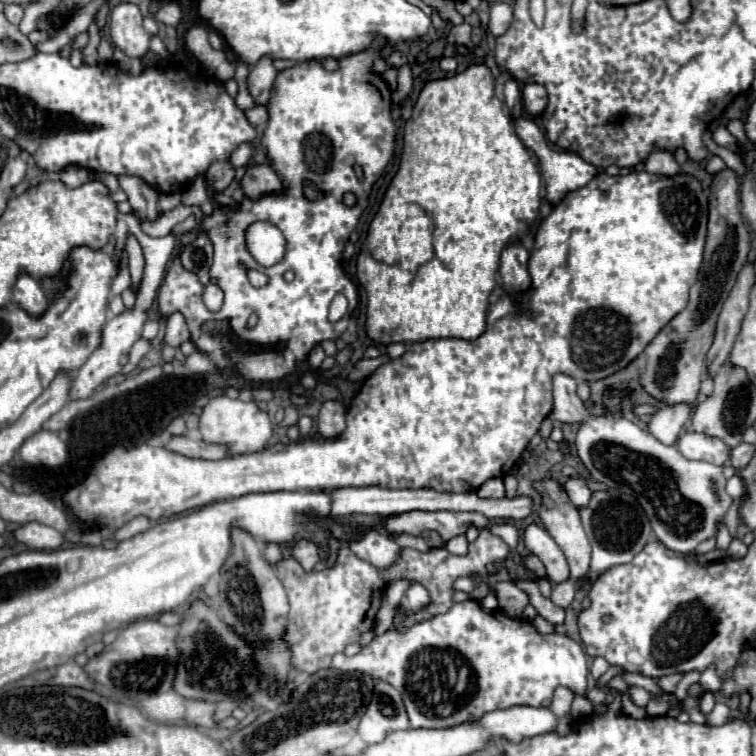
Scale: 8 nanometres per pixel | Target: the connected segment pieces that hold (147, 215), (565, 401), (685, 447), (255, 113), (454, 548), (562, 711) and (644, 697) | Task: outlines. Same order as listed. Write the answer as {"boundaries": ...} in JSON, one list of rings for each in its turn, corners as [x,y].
{"boundaries":[[[[120,176],[118,182],[120,188],[128,194],[128,202],[140,224],[148,220],[154,222],[160,218],[160,206],[158,206],[160,194],[152,186],[148,186],[142,178],[136,176]]],[[[556,374],[554,408],[548,418],[560,424],[580,424],[584,416],[586,416],[586,408],[576,394],[576,380],[568,378],[566,374]]],[[[686,432],[678,440],[678,450],[688,460],[704,460],[716,466],[724,466],[730,456],[728,446],[720,442],[720,438],[708,438],[706,434]]],[[[258,104],[256,108],[250,108],[246,114],[248,114],[248,120],[254,126],[264,126],[268,122],[268,106],[264,106],[264,104]]],[[[456,536],[448,542],[448,550],[456,556],[466,556],[468,554],[468,540],[466,536]]],[[[560,688],[560,690],[556,690],[556,694],[554,694],[554,700],[552,700],[552,704],[550,704],[550,710],[552,710],[558,718],[564,718],[564,716],[570,714],[572,700],[574,700],[574,692],[568,690],[568,688]]],[[[632,686],[632,688],[630,688],[630,698],[632,698],[634,704],[638,704],[638,706],[646,706],[648,700],[650,700],[650,694],[648,694],[648,690],[644,690],[644,688],[636,688],[636,686]]]]}

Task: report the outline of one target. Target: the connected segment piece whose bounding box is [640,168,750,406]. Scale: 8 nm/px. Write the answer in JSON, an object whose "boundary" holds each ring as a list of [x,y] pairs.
{"boundary":[[[724,168],[714,178],[710,192],[710,218],[708,238],[704,250],[704,262],[698,280],[690,288],[690,300],[686,308],[660,330],[660,334],[646,346],[646,366],[640,374],[640,386],[646,394],[662,404],[696,404],[700,394],[700,378],[706,364],[706,354],[716,334],[716,320],[722,304],[734,286],[734,280],[744,266],[750,252],[750,234],[742,222],[738,210],[738,180],[734,170]]]}

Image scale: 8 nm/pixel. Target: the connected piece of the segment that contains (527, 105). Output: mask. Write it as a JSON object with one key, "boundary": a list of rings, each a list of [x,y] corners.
{"boundary":[[[526,84],[522,90],[522,98],[524,98],[524,112],[528,116],[540,116],[548,106],[546,90],[540,84]]]}

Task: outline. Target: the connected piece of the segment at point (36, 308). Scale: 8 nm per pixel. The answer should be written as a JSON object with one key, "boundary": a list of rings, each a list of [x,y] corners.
{"boundary":[[[28,274],[18,276],[18,280],[14,284],[14,290],[12,290],[12,300],[18,302],[32,316],[42,314],[48,306],[48,300],[46,300],[40,284]]]}

